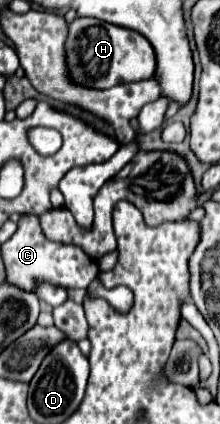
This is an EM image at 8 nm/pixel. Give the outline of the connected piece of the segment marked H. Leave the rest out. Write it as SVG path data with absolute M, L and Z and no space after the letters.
M76 18L68 24L66 68L74 84L106 90L124 82L138 82L154 76L156 56L150 42L134 30L120 28L96 18Z

